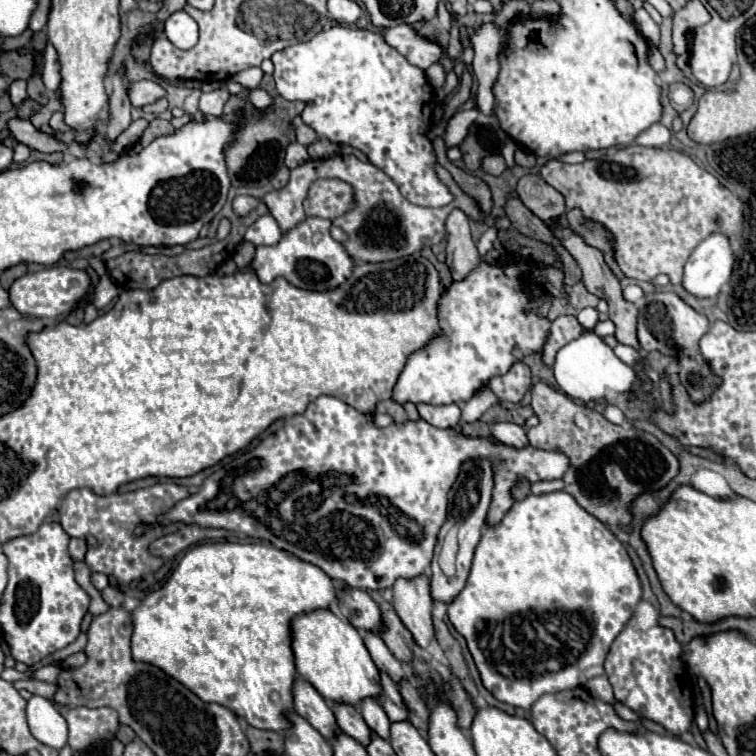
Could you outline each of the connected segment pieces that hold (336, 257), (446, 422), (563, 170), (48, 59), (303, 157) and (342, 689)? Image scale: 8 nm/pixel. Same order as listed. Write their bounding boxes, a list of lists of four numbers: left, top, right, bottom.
[[241,217,353,291],[417,403,461,429],[541,147,743,285],[43,43,61,91],[285,143,309,169],[291,611,381,703]]

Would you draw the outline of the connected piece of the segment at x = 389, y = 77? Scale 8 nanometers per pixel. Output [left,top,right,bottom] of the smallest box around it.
[273,27,453,207]

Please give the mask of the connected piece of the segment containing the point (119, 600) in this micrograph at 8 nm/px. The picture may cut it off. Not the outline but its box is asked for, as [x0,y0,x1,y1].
[101,585,123,607]

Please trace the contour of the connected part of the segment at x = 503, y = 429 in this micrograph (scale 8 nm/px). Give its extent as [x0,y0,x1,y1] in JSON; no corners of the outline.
[491,423,529,449]

